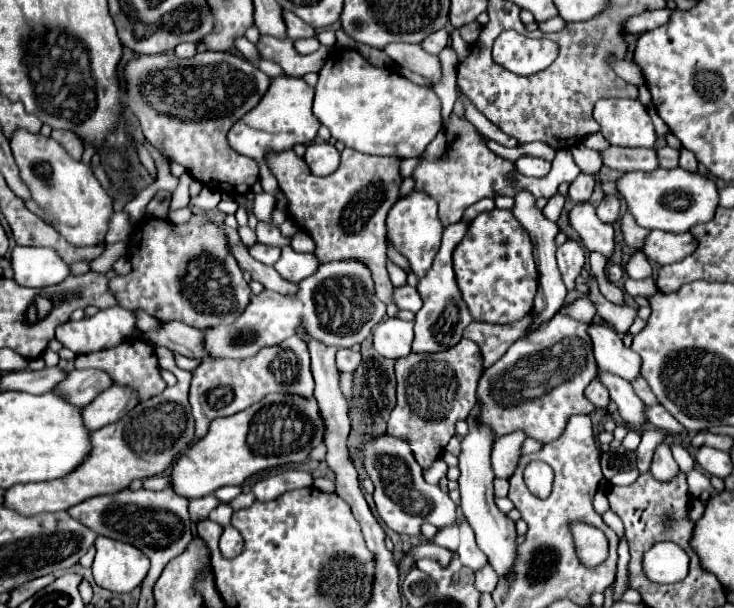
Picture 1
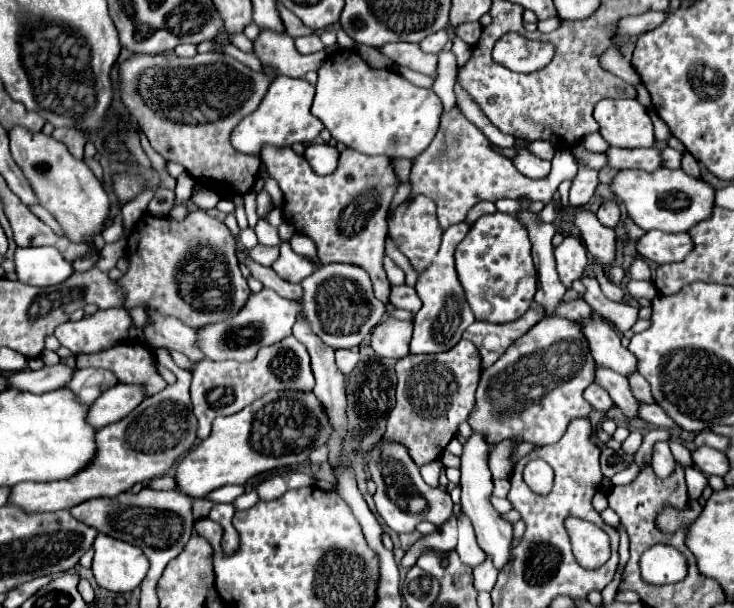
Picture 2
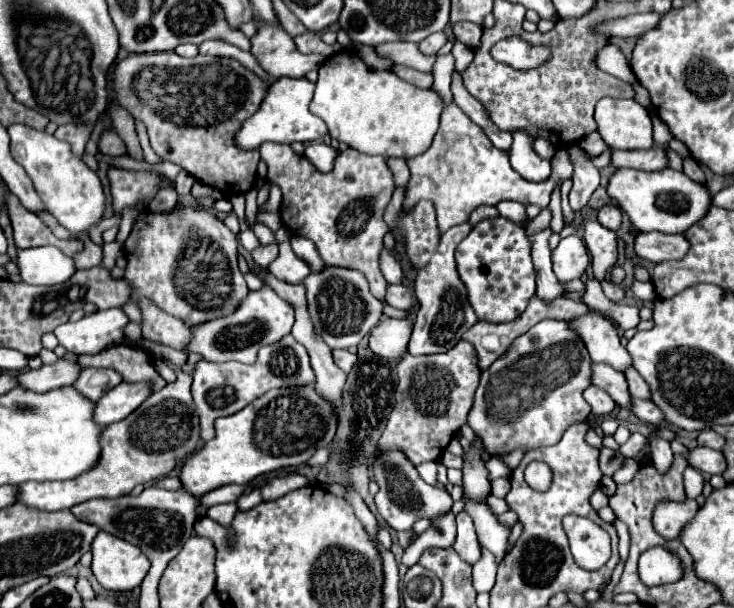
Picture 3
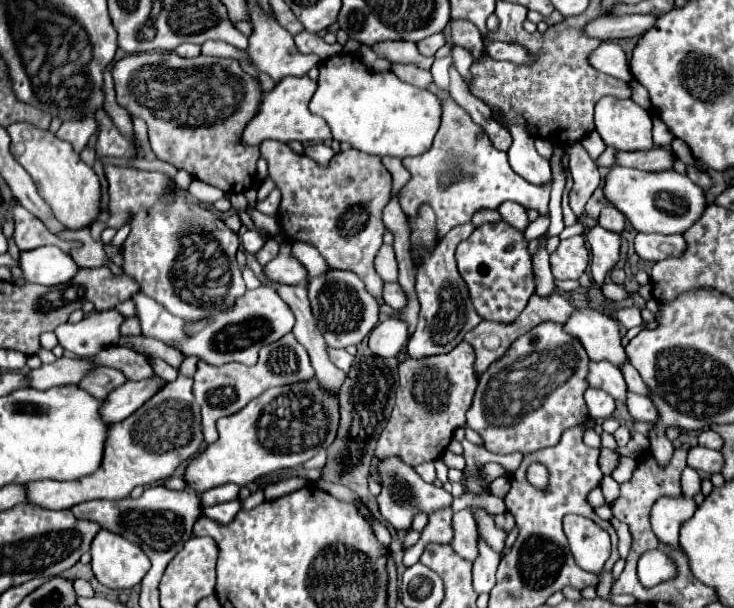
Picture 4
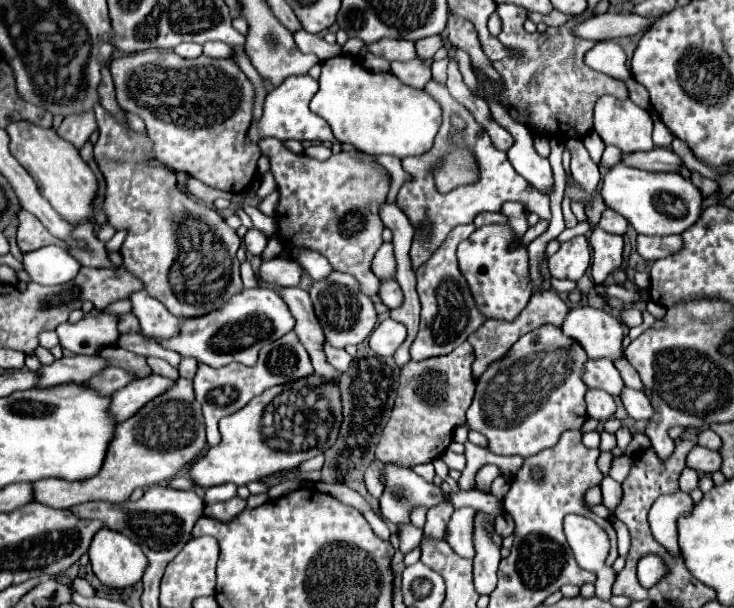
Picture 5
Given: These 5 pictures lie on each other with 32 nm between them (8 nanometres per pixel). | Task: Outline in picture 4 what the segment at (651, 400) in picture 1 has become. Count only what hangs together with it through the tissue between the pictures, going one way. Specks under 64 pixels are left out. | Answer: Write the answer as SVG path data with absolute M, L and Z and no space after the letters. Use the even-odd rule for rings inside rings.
M624 362L624 364L620 366L620 372L622 372L624 380L626 380L628 390L636 390L636 394L646 394L646 386L644 386L640 374L638 374L628 362Z

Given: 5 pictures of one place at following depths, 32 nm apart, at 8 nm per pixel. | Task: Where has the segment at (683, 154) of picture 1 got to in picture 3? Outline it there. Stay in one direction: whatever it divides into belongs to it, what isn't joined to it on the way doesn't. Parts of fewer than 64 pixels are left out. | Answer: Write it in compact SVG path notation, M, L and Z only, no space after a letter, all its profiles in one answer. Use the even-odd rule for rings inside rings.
M692 158L684 160L684 174L686 174L688 178L692 178L694 182L700 182L702 186L706 186L706 178L704 178L704 172L702 172L702 168L696 164L696 160L692 160Z

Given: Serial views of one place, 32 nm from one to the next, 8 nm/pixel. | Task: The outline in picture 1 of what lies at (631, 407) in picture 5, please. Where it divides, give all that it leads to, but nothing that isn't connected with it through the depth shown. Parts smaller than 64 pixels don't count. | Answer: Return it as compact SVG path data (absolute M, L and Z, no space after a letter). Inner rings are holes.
M656 404L656 406L646 406L644 416L646 416L646 420L648 420L652 426L656 426L656 428L660 428L660 430L678 432L678 434L684 432L684 428L680 426L680 422L676 422L676 420L664 410L664 406L660 406L660 404Z

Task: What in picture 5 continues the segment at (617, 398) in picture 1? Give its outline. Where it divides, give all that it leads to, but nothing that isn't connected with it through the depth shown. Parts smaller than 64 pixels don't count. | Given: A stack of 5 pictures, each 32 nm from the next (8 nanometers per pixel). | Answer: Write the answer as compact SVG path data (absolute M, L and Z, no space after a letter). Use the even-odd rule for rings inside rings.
M598 358L598 360L588 360L584 364L584 374L582 380L586 386L594 386L600 390L606 390L612 396L620 396L620 390L624 388L624 382L614 368L610 358Z

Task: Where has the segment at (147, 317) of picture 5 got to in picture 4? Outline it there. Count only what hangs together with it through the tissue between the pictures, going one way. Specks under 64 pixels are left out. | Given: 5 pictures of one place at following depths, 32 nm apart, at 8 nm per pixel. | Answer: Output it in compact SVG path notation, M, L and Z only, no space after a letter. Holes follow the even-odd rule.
M138 292L132 296L138 312L138 320L142 324L142 334L162 340L162 342L174 342L176 338L184 336L184 320L172 316L168 310L164 310L162 304L152 300L150 296Z

